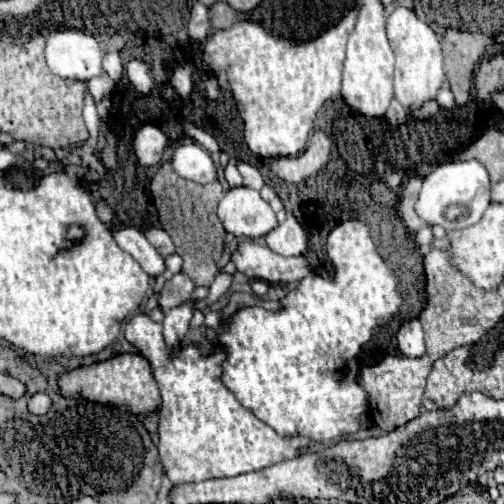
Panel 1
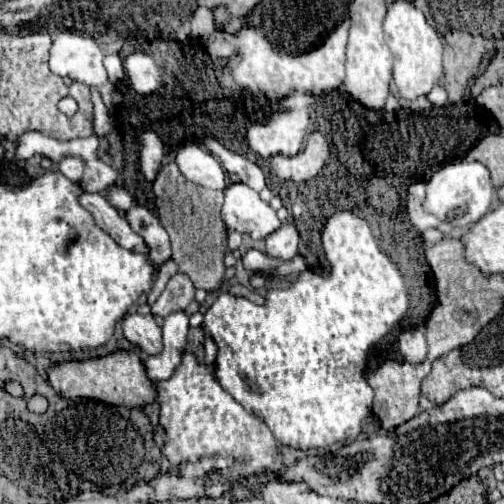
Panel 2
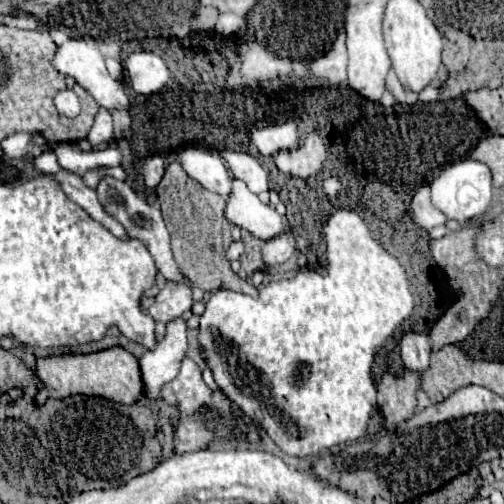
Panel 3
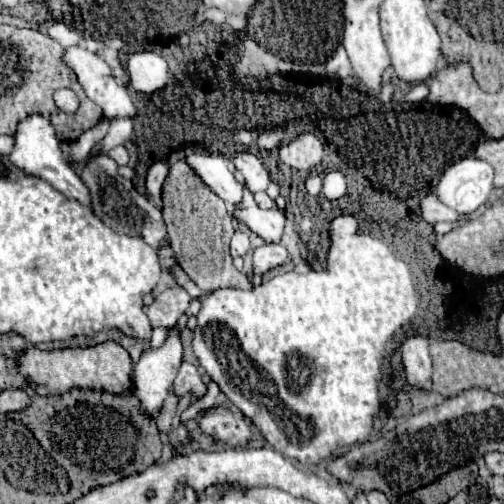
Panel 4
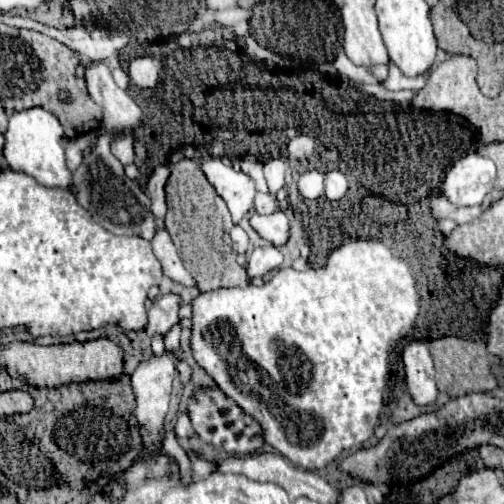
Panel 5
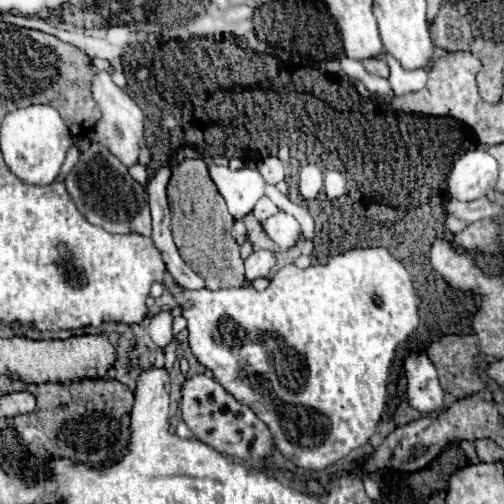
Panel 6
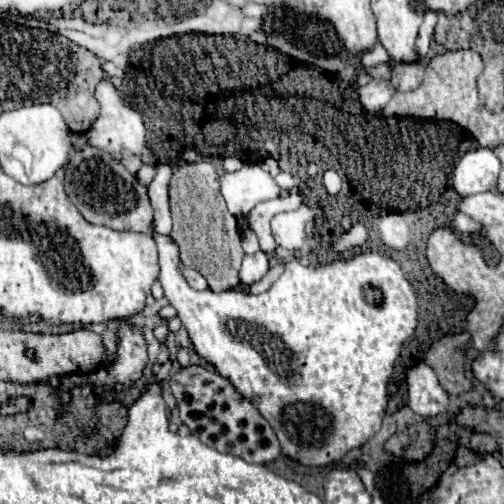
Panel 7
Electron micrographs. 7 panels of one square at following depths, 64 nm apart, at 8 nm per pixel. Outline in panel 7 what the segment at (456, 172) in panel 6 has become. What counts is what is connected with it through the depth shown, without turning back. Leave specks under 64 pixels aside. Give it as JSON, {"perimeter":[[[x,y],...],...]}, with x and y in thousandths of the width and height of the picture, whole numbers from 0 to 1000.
{"perimeter":[[[944,294],[925,302],[897,345],[897,373],[913,393],[968,381],[984,369],[992,341],[992,317],[968,294]]]}

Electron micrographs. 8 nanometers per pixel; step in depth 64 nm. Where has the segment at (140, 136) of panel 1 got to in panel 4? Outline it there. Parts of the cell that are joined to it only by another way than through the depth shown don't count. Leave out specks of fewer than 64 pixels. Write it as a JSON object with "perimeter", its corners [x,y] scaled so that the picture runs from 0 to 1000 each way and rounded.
{"perimeter":[[[306,321],[290,341],[290,377],[298,381],[298,389],[310,405],[317,405],[317,373],[321,373],[321,361],[333,341],[335,327],[329,321]]]}

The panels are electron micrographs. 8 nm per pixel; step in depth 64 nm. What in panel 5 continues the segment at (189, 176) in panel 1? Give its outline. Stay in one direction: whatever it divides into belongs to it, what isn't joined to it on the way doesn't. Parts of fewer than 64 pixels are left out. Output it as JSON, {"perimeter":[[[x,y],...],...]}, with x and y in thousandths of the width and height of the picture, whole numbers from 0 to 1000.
{"perimeter":[[[437,313],[401,317],[397,333],[413,361],[425,369],[425,377],[444,393],[464,444],[472,444],[476,433],[504,409],[508,373],[500,353],[492,353],[484,341],[468,341],[456,325],[444,325]]]}

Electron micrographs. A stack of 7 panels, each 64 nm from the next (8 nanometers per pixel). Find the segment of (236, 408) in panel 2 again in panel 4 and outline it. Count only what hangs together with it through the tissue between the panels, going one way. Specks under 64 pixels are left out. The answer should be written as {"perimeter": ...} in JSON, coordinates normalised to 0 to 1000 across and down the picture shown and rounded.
{"perimeter":[[[365,718],[357,726],[357,738],[353,738],[337,778],[349,786],[365,786],[365,778],[377,778],[385,790],[401,790],[409,782],[409,762],[401,758],[389,726],[377,718]]]}

